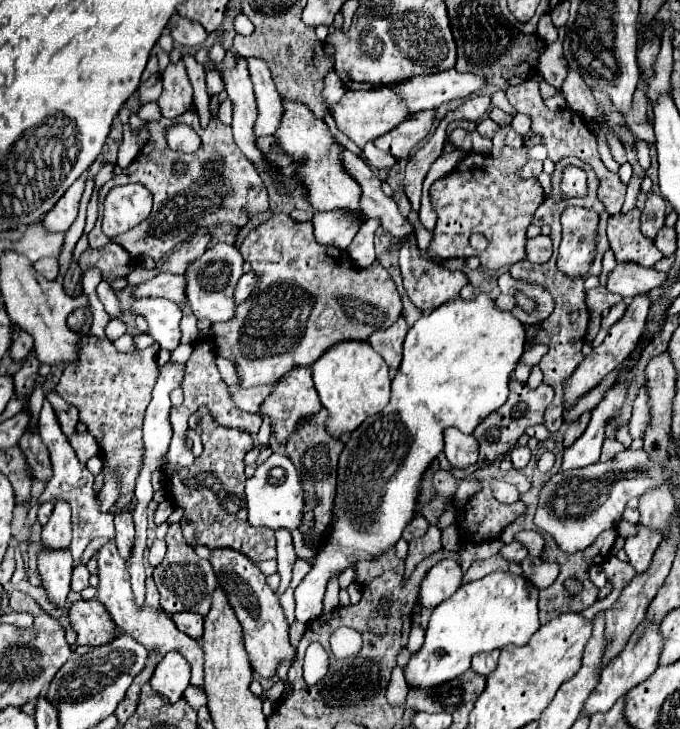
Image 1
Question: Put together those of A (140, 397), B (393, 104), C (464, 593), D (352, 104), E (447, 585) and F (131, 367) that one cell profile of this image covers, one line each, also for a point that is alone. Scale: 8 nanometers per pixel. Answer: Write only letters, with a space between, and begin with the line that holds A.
A F
B D
C
E

